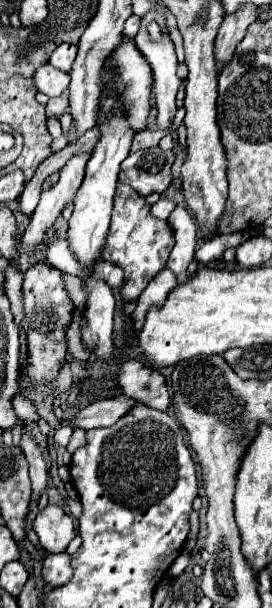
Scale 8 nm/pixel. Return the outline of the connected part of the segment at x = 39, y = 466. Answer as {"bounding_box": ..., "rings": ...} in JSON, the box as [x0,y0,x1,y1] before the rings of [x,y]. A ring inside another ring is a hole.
{"bounding_box":[20,433,48,497],"rings":[[[26,433],[20,441],[20,447],[30,463],[30,479],[32,479],[32,497],[40,497],[40,493],[46,489],[46,479],[48,479],[48,471],[46,471],[46,463],[44,457],[36,445],[36,441],[32,439],[30,433]]]}

